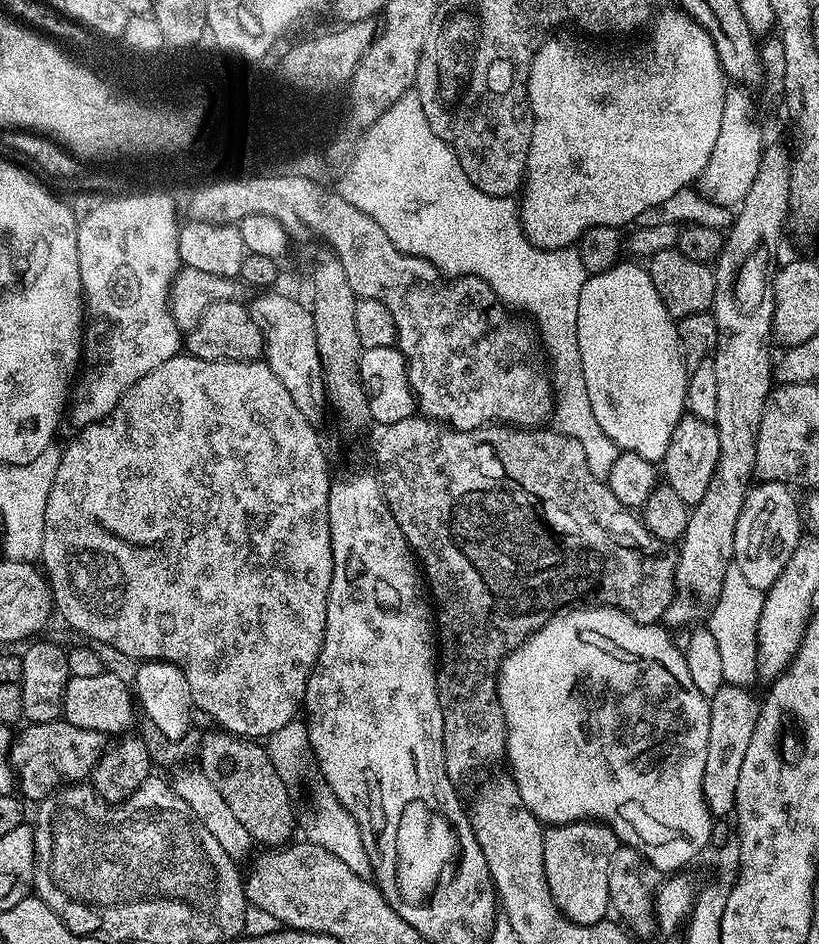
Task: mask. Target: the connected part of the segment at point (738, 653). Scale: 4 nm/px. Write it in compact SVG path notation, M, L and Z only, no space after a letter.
M730 566L722 578L722 594L718 594L706 620L706 627L718 641L718 651L722 657L722 674L729 684L752 686L752 683L757 683L758 620L762 618L763 605L764 593L750 586L750 578L746 578L743 567Z

